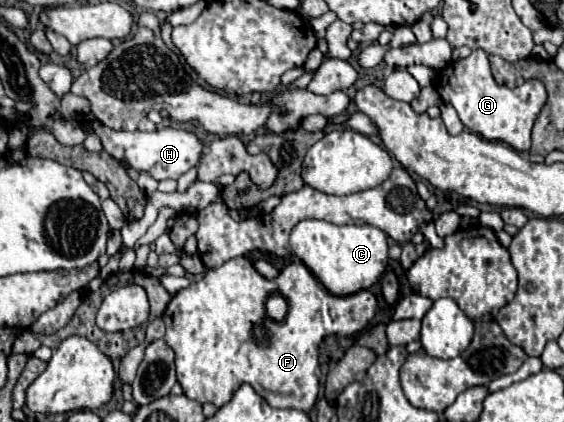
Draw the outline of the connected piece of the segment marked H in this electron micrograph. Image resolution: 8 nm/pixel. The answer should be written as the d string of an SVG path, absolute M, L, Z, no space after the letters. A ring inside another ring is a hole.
M83 121L81 125L87 133L97 133L101 137L105 151L109 155L113 155L119 163L125 161L127 165L131 165L137 171L149 171L153 175L153 179L157 179L157 181L177 179L179 175L183 175L185 171L195 167L203 153L203 141L193 131L187 131L181 127L159 127L157 131L153 132L127 133L127 131L111 131L109 127L105 127L101 123L91 123L91 121Z

